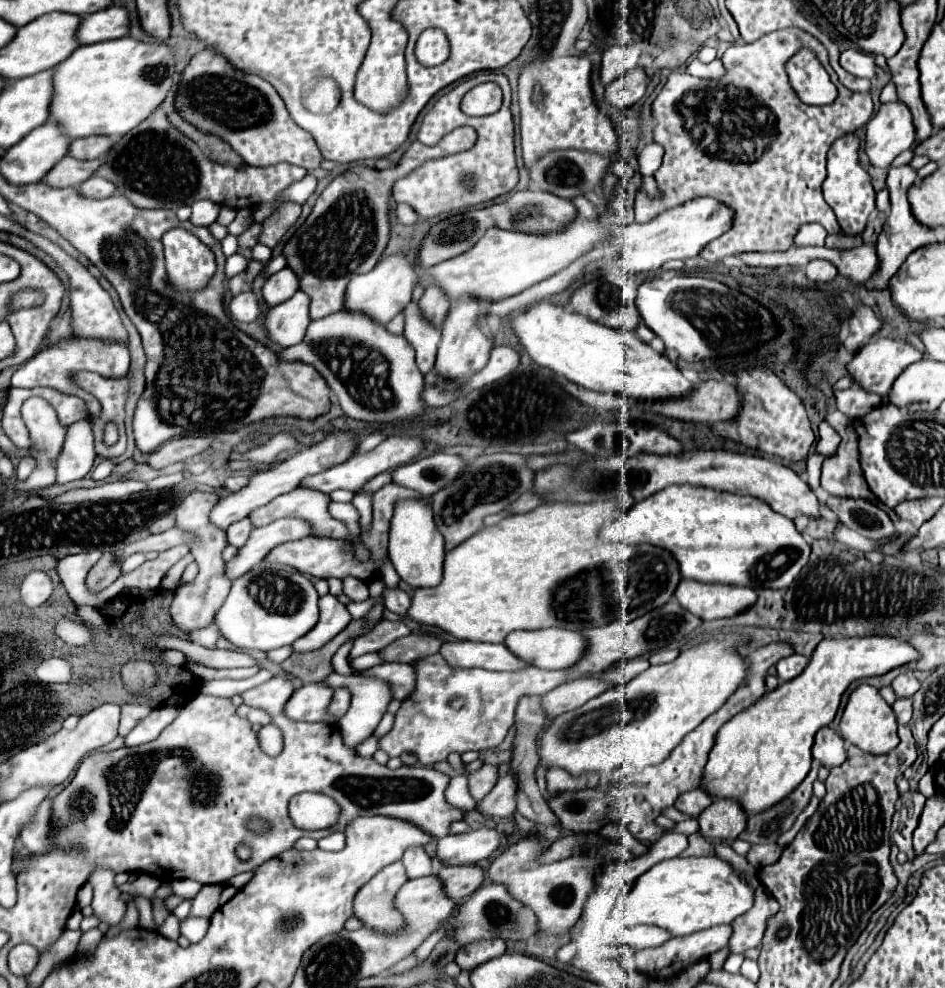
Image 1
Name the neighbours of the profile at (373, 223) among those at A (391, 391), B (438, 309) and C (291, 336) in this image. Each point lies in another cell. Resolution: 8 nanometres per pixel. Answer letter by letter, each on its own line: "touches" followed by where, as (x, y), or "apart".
A: touches (326, 315)
B: apart
C: touches (309, 302)

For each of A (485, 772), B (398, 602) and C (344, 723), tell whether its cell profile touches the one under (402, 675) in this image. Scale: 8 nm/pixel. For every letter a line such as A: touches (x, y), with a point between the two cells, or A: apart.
A: apart
B: apart
C: touches (380, 678)

